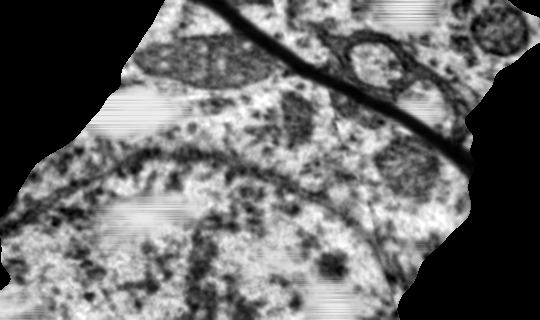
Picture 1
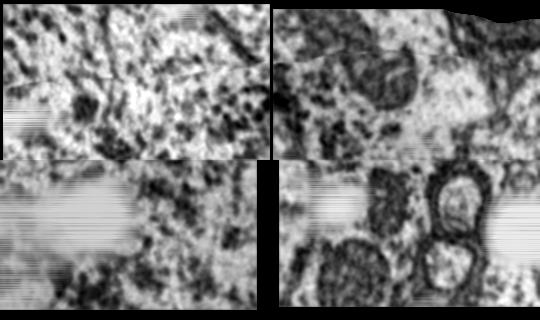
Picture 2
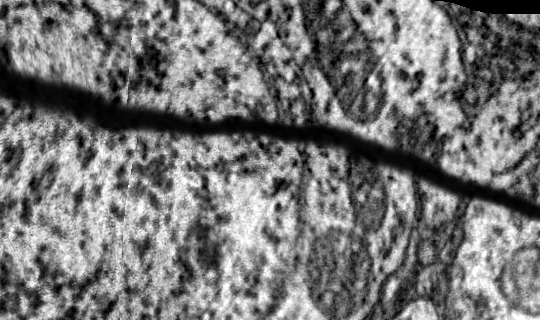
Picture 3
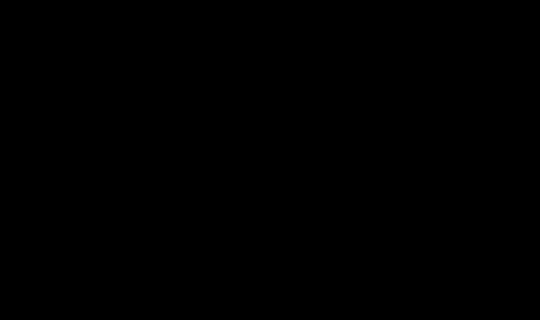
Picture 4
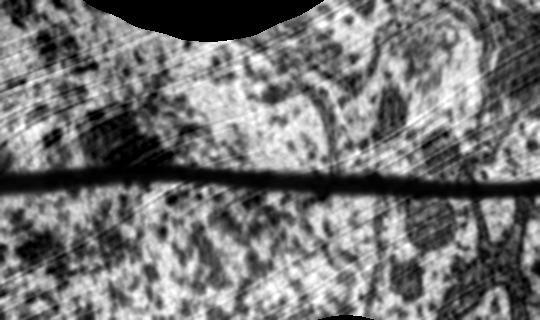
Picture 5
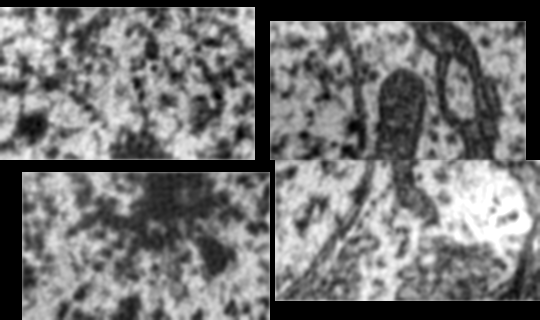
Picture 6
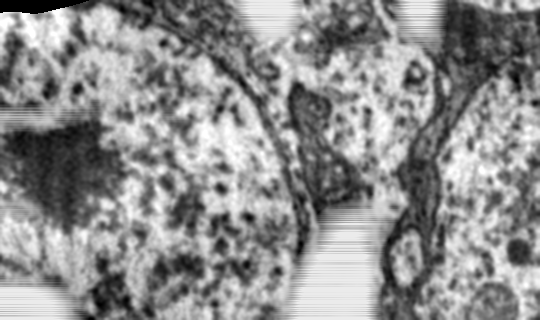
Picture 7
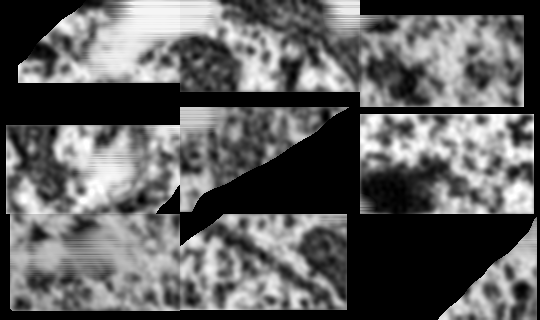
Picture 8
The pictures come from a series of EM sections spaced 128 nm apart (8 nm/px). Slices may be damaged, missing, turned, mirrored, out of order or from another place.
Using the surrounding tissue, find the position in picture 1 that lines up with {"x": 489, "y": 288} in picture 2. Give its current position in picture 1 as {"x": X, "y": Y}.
{"x": 461, "y": 95}

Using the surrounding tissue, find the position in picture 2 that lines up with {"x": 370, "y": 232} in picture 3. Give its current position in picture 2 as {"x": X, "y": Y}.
{"x": 384, "y": 241}

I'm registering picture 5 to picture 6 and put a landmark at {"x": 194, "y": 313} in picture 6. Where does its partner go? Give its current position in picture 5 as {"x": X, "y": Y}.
{"x": 130, "y": 50}

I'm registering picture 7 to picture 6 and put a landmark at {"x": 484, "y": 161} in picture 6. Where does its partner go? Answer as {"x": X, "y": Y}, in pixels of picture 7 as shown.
{"x": 401, "y": 139}

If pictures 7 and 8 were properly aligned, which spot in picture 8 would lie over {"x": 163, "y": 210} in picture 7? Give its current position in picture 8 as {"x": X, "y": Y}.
{"x": 419, "y": 118}

